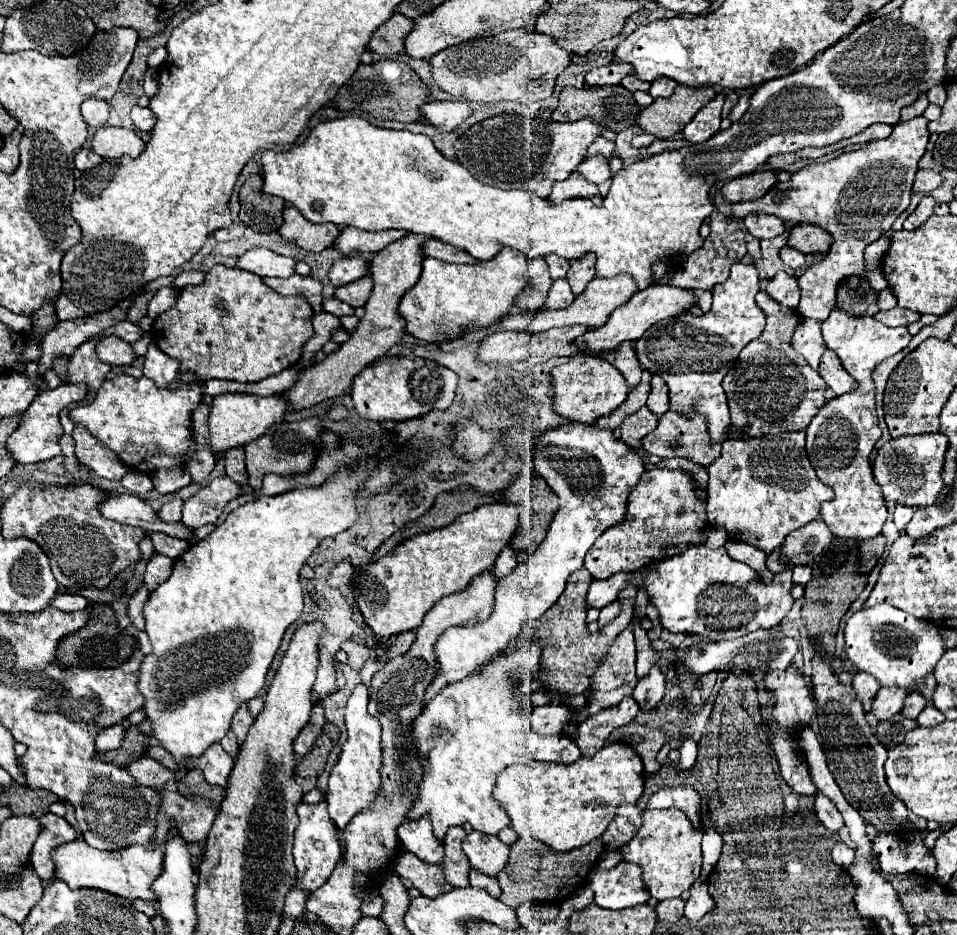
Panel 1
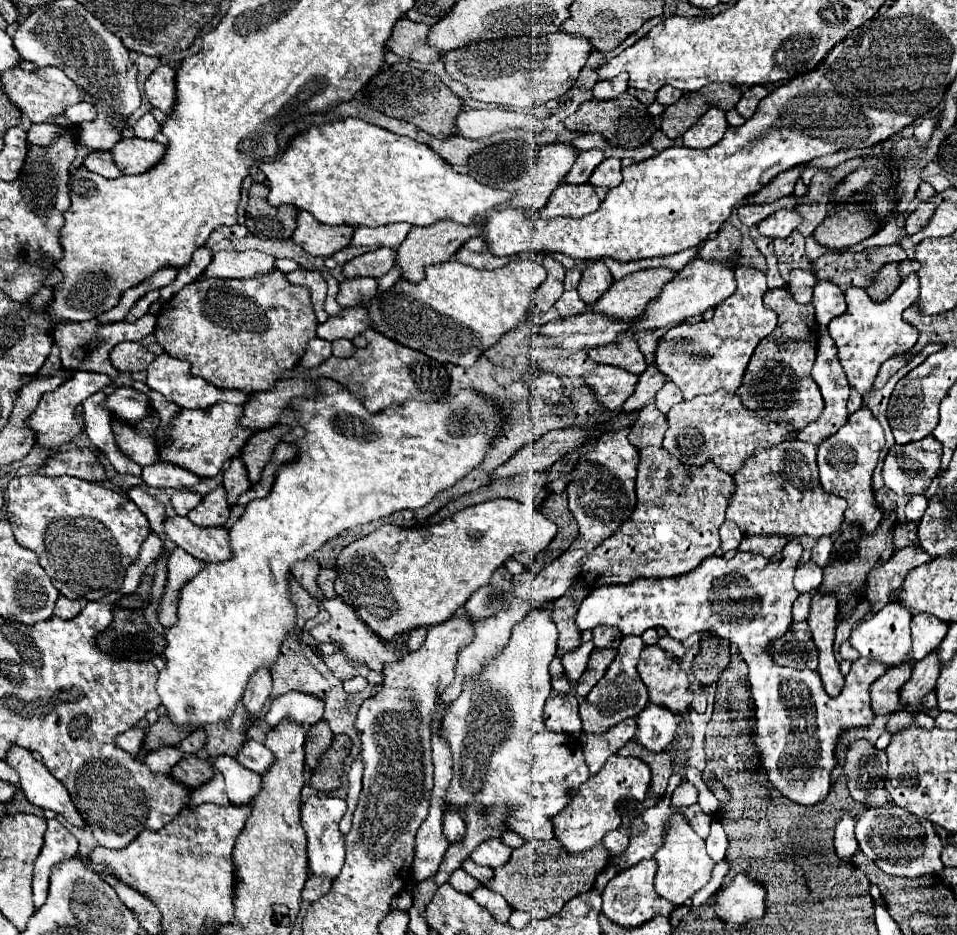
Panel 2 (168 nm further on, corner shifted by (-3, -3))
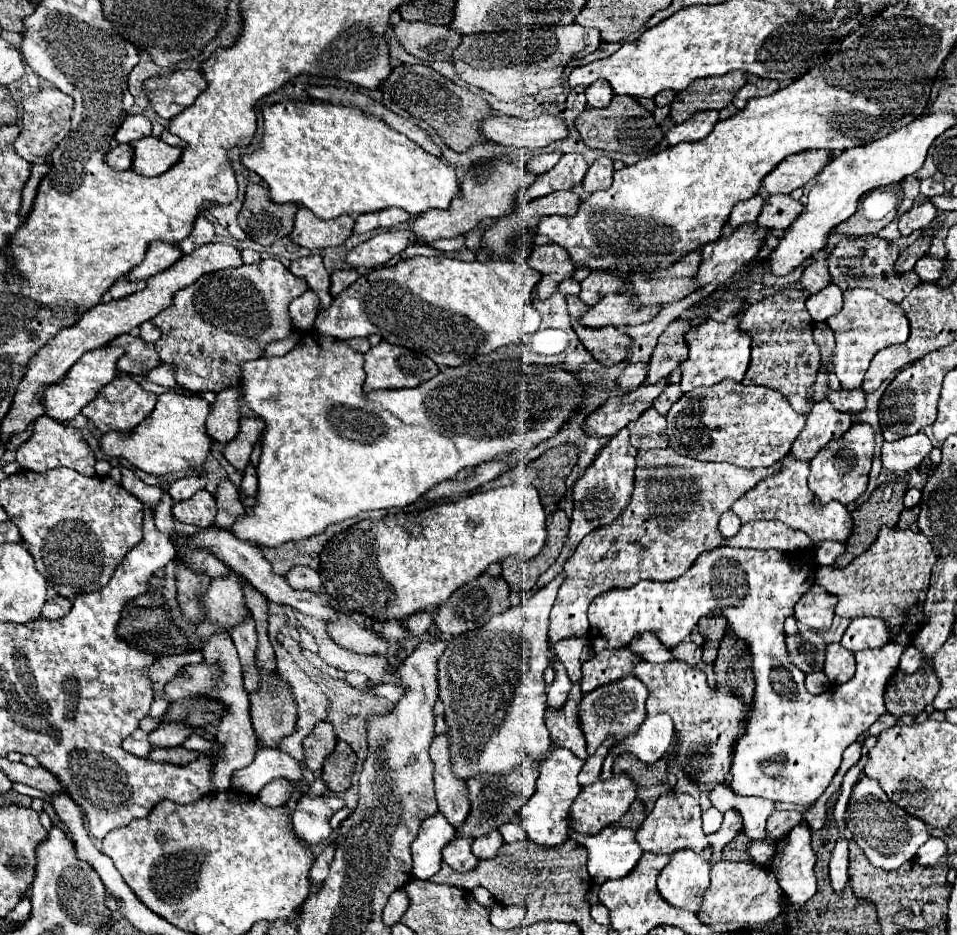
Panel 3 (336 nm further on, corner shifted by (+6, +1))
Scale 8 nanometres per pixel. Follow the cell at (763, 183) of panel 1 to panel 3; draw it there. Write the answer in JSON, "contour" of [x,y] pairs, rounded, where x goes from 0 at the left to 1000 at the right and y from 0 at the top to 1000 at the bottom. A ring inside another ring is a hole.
{"contour":[[[844,159],[838,164],[819,170],[796,196],[794,206],[828,206],[832,200],[840,200],[846,191],[851,191],[861,176],[869,170],[869,164],[863,159]]]}

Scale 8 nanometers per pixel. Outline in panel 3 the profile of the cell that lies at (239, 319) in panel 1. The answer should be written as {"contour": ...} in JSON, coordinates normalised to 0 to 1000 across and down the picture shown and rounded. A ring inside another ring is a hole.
{"contour":[[[274,277],[265,283],[253,283],[249,288],[232,288],[217,292],[194,309],[188,309],[182,318],[182,324],[167,333],[159,345],[169,352],[169,360],[163,365],[163,375],[167,388],[180,388],[184,395],[184,410],[196,418],[232,418],[247,414],[251,407],[251,388],[259,384],[274,382],[276,371],[284,365],[297,363],[303,358],[303,337],[301,326],[305,320],[313,318],[322,309],[316,296],[303,294],[303,290],[290,277]]]}

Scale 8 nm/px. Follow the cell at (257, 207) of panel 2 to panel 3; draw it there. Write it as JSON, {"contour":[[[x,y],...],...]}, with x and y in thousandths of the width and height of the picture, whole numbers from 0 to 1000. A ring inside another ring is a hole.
{"contour":[[[259,198],[257,215],[249,228],[249,236],[263,258],[272,262],[284,262],[286,258],[305,249],[309,226],[311,221],[307,217],[284,217],[282,204],[278,200]]]}

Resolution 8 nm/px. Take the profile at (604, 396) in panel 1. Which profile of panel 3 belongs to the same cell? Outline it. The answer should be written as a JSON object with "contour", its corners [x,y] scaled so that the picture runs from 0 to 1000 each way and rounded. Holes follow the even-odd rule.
{"contour":[[[665,388],[665,390],[656,390],[648,405],[646,405],[646,414],[652,418],[660,418],[669,412],[673,412],[675,407],[675,399],[677,399],[677,390],[675,388]]]}

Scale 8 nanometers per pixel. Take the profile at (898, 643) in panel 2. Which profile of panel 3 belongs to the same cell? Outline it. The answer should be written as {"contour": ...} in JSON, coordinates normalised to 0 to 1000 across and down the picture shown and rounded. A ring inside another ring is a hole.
{"contour":[[[897,660],[890,662],[882,681],[880,681],[880,692],[888,696],[899,696],[899,694],[915,694],[926,690],[928,675],[917,660]]]}

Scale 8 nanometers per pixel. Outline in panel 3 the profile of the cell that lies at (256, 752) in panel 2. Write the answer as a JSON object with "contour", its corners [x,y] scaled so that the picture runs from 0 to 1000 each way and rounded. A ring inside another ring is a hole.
{"contour":[[[272,799],[265,810],[265,816],[261,816],[259,820],[255,820],[251,825],[245,825],[242,842],[251,844],[255,848],[261,848],[261,850],[270,850],[272,844],[288,831],[299,831],[303,835],[305,833],[318,835],[316,820],[309,812],[305,812],[297,803]]]}

